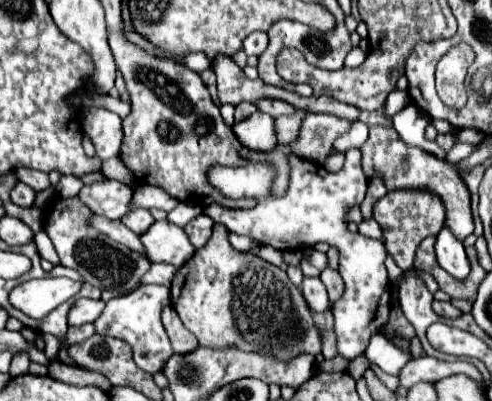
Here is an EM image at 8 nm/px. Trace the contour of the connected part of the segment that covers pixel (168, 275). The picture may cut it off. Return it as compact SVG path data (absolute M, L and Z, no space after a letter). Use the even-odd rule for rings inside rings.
M153 264L149 274L145 274L145 278L141 280L143 284L165 284L171 286L171 280L175 276L177 268L169 266L169 264Z

